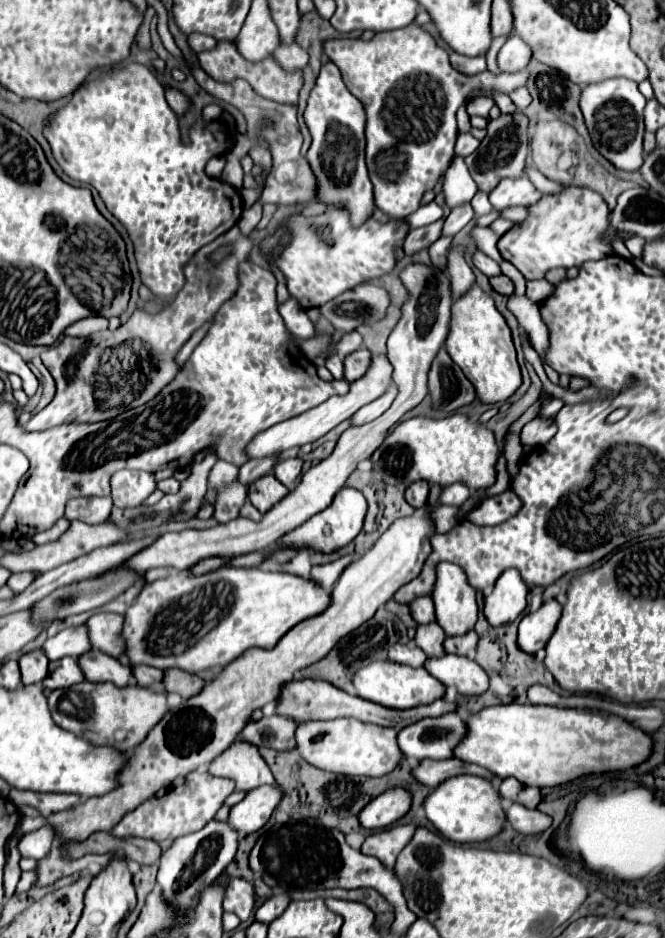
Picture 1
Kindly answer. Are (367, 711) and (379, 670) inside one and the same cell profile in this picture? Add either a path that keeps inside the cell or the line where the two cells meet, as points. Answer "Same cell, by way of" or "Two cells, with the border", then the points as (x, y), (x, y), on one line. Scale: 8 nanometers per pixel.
Two cells, with the border (355, 694), (366, 699), (366, 701), (372, 701), (372, 703), (377, 703), (378, 705), (399, 710), (429, 705), (434, 701), (444, 698)

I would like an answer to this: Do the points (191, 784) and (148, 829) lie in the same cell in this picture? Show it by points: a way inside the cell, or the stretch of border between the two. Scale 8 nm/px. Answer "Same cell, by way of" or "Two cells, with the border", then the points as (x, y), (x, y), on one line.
Same cell, by way of (151, 831)

